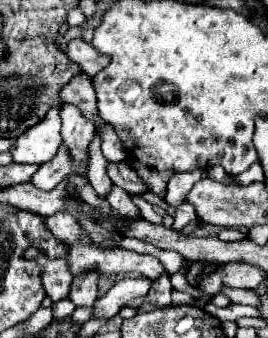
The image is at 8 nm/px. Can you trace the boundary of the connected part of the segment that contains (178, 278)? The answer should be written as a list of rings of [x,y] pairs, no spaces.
[[[186,261],[186,264],[183,265],[177,273],[170,276],[170,281],[173,289],[183,293],[188,293],[194,298],[198,298],[200,291],[196,286],[190,285],[184,275],[186,274],[186,266],[190,266],[190,264],[190,262]]]

